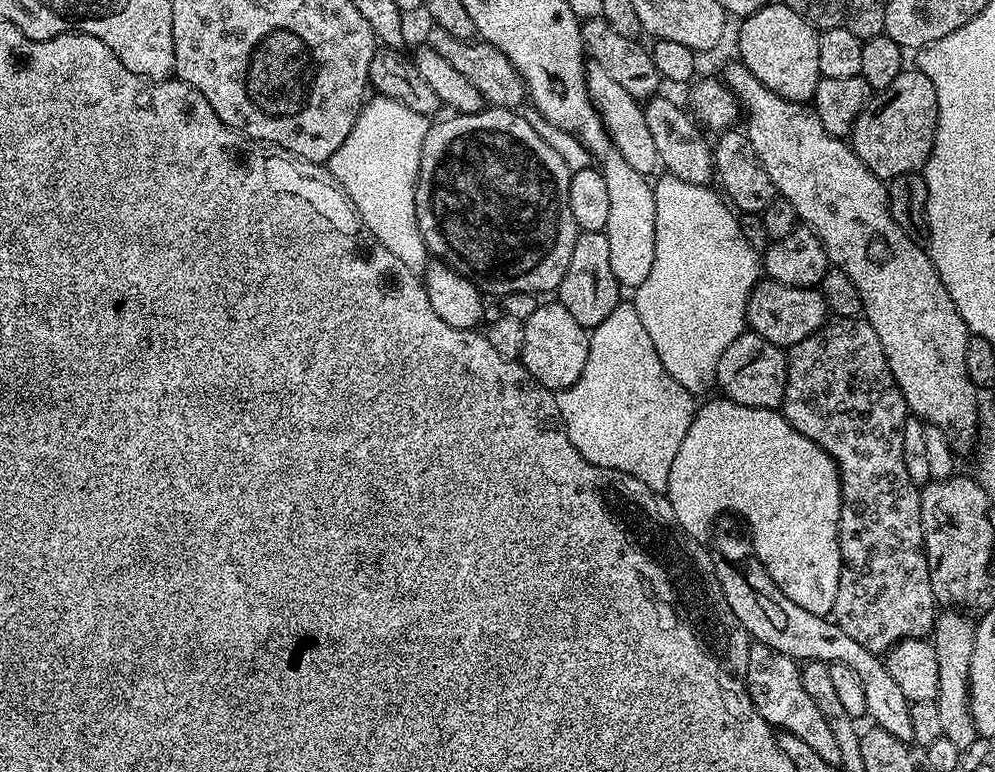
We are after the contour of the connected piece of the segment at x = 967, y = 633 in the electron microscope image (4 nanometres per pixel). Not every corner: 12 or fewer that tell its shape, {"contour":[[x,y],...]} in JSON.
{"contour":[[960,610],[936,617],[936,705],[954,746],[978,737],[968,705],[976,630]]}

